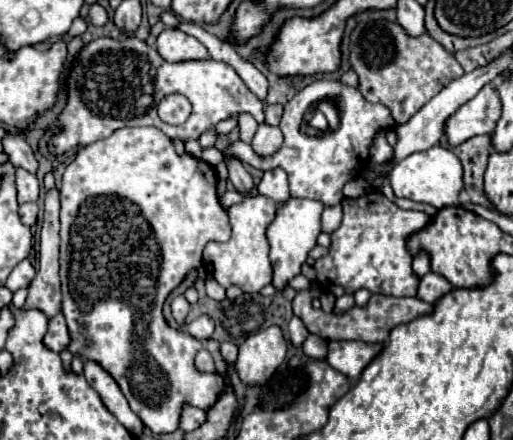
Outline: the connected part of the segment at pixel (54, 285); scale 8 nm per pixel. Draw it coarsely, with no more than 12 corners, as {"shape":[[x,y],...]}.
{"shape":[[48,189],[26,307],[60,311],[60,191]]}

